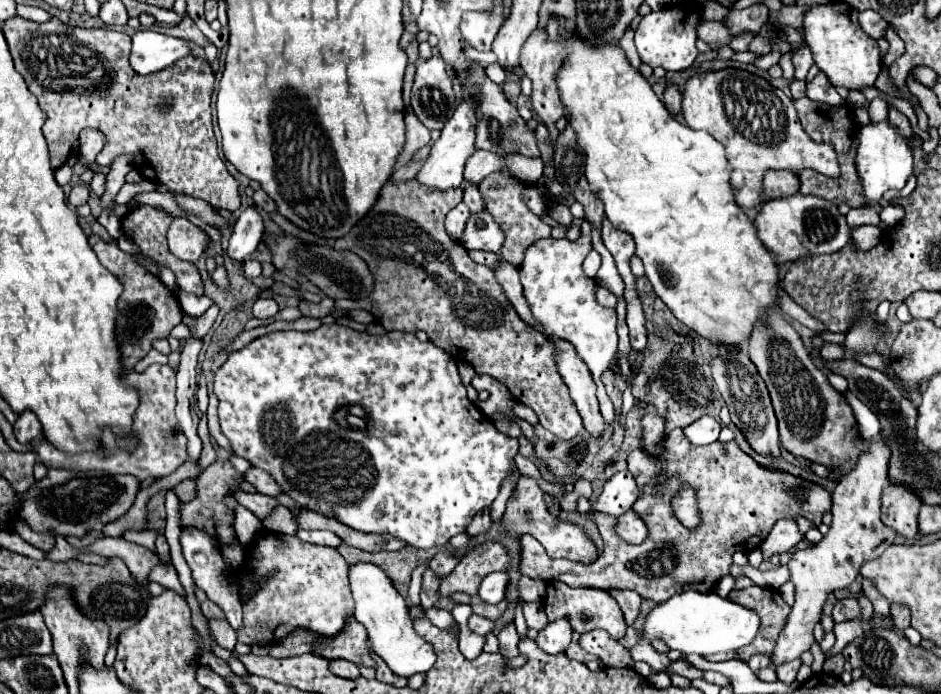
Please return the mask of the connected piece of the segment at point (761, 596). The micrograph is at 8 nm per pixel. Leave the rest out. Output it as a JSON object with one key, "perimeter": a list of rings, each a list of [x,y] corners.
{"perimeter":[[[751,586],[751,588],[743,588],[743,590],[733,590],[729,594],[729,600],[747,606],[751,610],[759,610],[759,618],[761,618],[761,628],[757,632],[757,638],[753,640],[751,646],[745,646],[743,650],[739,650],[743,660],[749,660],[753,654],[773,654],[775,642],[779,632],[783,630],[789,610],[791,606],[783,602],[781,594],[773,588],[761,588],[761,586]]]}

